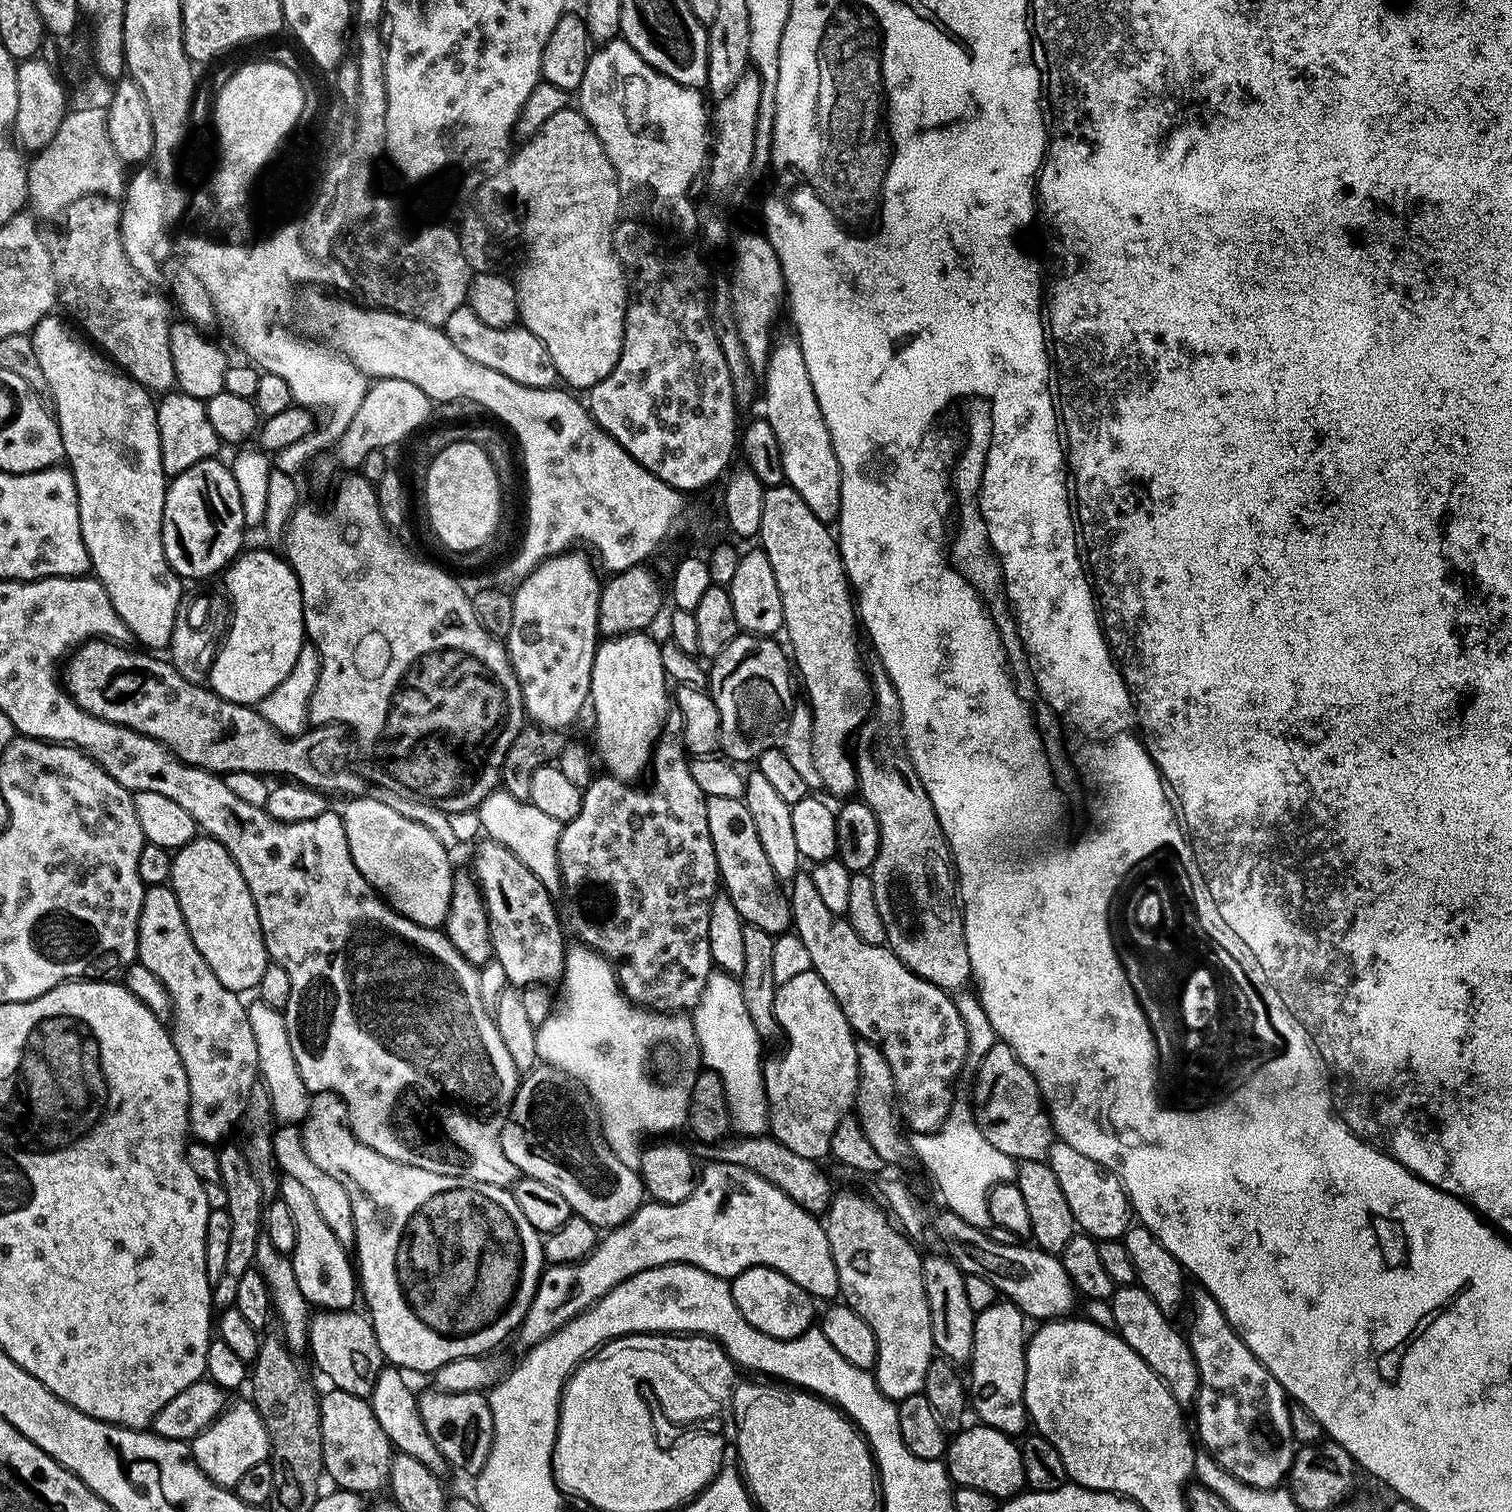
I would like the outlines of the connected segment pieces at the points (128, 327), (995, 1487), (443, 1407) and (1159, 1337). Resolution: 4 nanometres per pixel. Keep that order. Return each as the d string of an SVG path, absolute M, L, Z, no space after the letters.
M104 195L84 197L68 210L66 219L70 278L68 287L63 291L63 299L68 300L71 319L87 333L93 345L107 353L117 368L127 372L151 393L167 393L176 383L174 358L170 350L174 304L166 291L166 282L164 286L161 265L150 258L150 250L146 250L146 246L138 242L128 244L130 232L126 227L126 212L119 199Z
M976 1422L973 1425L973 1428L969 1426L960 1428L947 1441L946 1467L949 1481L962 1488L982 1490L995 1496L1000 1502L1017 1495L1025 1487L1020 1457L1021 1445L989 1424Z
M421 1391L418 1396L426 1434L430 1434L434 1446L443 1454L445 1465L453 1464L458 1471L469 1474L480 1472L492 1449L492 1415L487 1395L484 1392L431 1391Z
M1120 1286L1113 1291L1110 1301L1112 1307L1112 1320L1115 1331L1121 1340L1125 1340L1137 1354L1149 1364L1154 1371L1166 1382L1171 1381L1172 1372L1181 1368L1182 1371L1191 1373L1194 1361L1188 1345L1183 1339L1168 1340L1176 1332L1174 1325L1168 1321L1169 1313L1146 1294L1146 1290L1139 1286Z

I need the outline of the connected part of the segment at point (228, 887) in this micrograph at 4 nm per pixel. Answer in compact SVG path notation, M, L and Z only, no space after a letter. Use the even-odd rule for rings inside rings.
M208 836L194 838L191 843L177 849L173 855L169 879L191 934L191 940L209 964L213 974L219 976L221 983L227 988L255 989L267 975L266 966L270 964L270 957L265 950L264 935L261 932L261 923L258 922L253 895L250 894L245 878L226 848Z

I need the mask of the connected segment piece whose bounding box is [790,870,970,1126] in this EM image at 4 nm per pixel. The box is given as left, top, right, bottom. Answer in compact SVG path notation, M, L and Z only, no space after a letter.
M797 871L790 881L790 887L790 924L810 954L811 971L817 972L822 982L826 982L838 1006L842 1006L842 1014L846 1014L853 1033L882 1050L886 1062L890 1062L890 1070L894 1070L896 1087L899 1088L903 1101L922 1119L929 1120L932 1126L943 1125L951 1117L948 1115L956 1100L956 1079L959 1078L964 1063L970 1060L966 1022L962 1022L962 1014L958 1014L955 999L945 989L914 974L884 944L862 942L858 934L854 934L848 919L834 914L834 910L830 910L826 902L822 902L807 871Z

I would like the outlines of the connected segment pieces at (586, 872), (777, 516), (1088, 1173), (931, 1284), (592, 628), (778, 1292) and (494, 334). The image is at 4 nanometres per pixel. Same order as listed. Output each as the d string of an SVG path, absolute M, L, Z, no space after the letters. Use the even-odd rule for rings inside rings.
M679 706L671 709L670 715L664 721L661 735L654 749L654 768L656 773L652 776L652 785L649 788L635 788L635 783L621 778L616 774L597 775L583 789L582 806L573 820L567 821L560 832L560 841L556 844L556 856L560 859L560 880L564 883L564 897L558 900L558 916L563 927L569 933L573 932L575 939L582 945L588 945L595 950L605 961L616 963L615 975L624 996L633 1004L648 1009L656 1009L661 1014L680 1014L685 1010L692 1010L699 1001L709 973L713 969L712 955L708 945L708 907L712 905L713 896L717 895L718 888L718 861L716 859L717 845L712 842L710 822L708 821L708 800L700 783L696 781L695 771L688 768L688 760L684 757L686 744L676 735L684 732L684 719Z
M782 483L782 484L774 484L768 487L765 487L764 490L764 497L762 498L762 526L760 527L759 533L758 533L758 544L759 547L764 549L764 553L766 554L766 558L770 562L770 566L774 570L774 582L778 586L778 594L782 598L782 614L784 615L784 626L782 629L783 635L788 635L788 640L790 643L792 643L792 652L790 648L790 660L791 663L794 665L795 671L798 673L800 671L800 676L802 679L804 679L804 692L808 697L806 697L806 703L809 708L812 710L812 750L816 758L816 769L818 770L818 774L820 775L820 782L823 788L823 791L828 791L830 795L832 796L840 796L839 798L848 798L853 795L857 791L858 788L858 764L857 761L854 759L852 760L852 752L850 749L848 749L848 743L852 740L852 735L855 734L856 728L860 728L864 724L864 715L868 712L868 707L872 704L872 684L870 681L868 681L868 676L866 673L864 673L864 664L862 661L860 661L860 644L858 641L856 641L856 628L858 632L858 616L857 613L854 611L854 600L853 597L850 595L850 585L848 582L848 576L844 572L844 563L840 561L840 549L838 547L838 540L837 537L834 535L833 529L832 532L831 527L827 523L824 523L819 520L818 517L815 516L813 510L810 510L810 507L807 506L806 502L802 500L801 494L798 494L797 490L794 490L791 485L788 483Z
M1062 1138L1053 1143L1046 1163L1054 1170L1062 1194L1066 1194L1066 1206L1070 1206L1070 1214L1075 1218L1076 1227L1081 1233L1097 1241L1123 1237L1124 1231L1130 1227L1130 1205L1124 1187L1120 1184L1119 1175L1113 1174L1104 1165L1097 1164Z
M944 1254L925 1255L919 1265L926 1290L926 1302L930 1306L932 1347L953 1365L967 1365L972 1358L976 1312L970 1306L970 1298L966 1298L965 1272Z
M569 550L567 552L559 552L556 556L550 556L543 560L530 575L525 576L523 580L515 585L516 592L511 593L513 602L513 616L510 622L510 630L506 637L506 647L508 649L508 660L512 664L512 672L518 678L521 686L521 696L524 699L524 710L527 719L533 725L539 726L541 729L548 728L564 728L567 724L572 724L576 720L576 715L580 711L585 711L586 705L589 703L592 695L592 667L594 666L594 658L596 657L596 649L598 647L598 623L600 620L600 590L602 580L596 577L596 572L592 569L592 564L583 556L583 551Z
M754 1266L742 1270L742 1274L731 1277L734 1306L742 1310L742 1318L754 1330L762 1330L762 1334L770 1334L775 1340L793 1340L813 1327L818 1316L818 1308L814 1305L814 1297L802 1286L798 1286L786 1274L773 1268Z
M467 306L454 310L454 314L450 314L442 327L454 342L454 346L458 346L462 354L466 354L466 358L474 358L474 362L482 362L490 366L490 370L498 370L498 374L506 374L506 378L522 382L522 386L550 388L557 383L558 377L546 346L529 328L487 324Z

